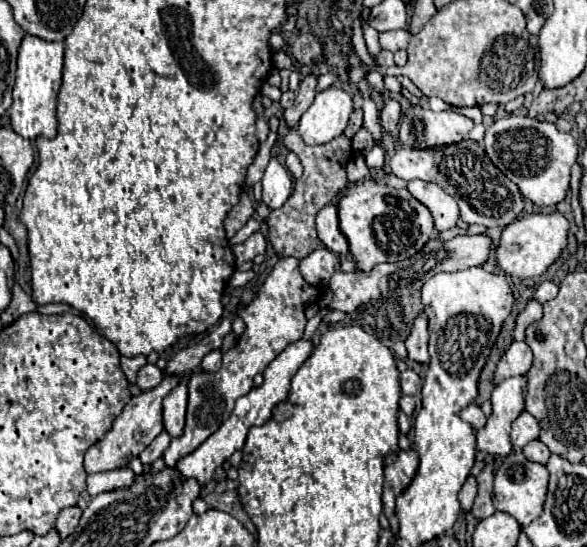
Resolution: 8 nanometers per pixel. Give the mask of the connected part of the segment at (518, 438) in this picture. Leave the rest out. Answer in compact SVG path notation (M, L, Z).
M520 413L518 419L512 423L512 445L514 447L524 447L526 443L534 441L540 435L540 425L530 413Z

